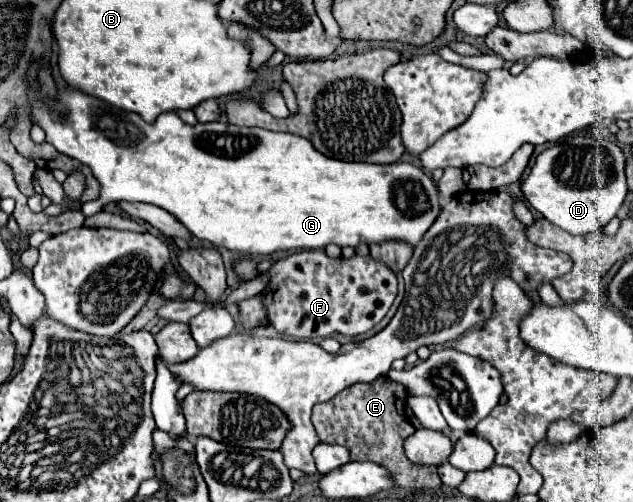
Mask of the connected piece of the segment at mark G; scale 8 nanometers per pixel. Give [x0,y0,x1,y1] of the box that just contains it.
[30,88,440,256]

